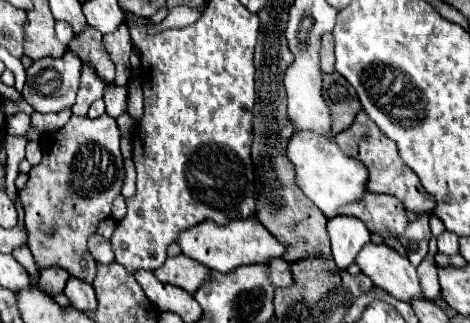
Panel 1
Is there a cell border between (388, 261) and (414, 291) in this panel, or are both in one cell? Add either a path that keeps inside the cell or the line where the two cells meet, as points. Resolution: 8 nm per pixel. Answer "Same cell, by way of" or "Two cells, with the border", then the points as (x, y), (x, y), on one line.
Same cell, by way of (399, 274)

